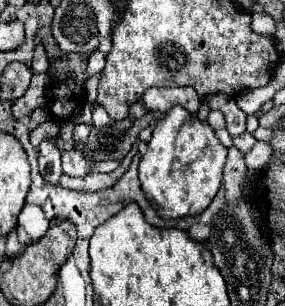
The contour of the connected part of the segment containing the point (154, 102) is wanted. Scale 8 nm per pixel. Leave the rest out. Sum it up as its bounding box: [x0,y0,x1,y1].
[143,87,201,113]

